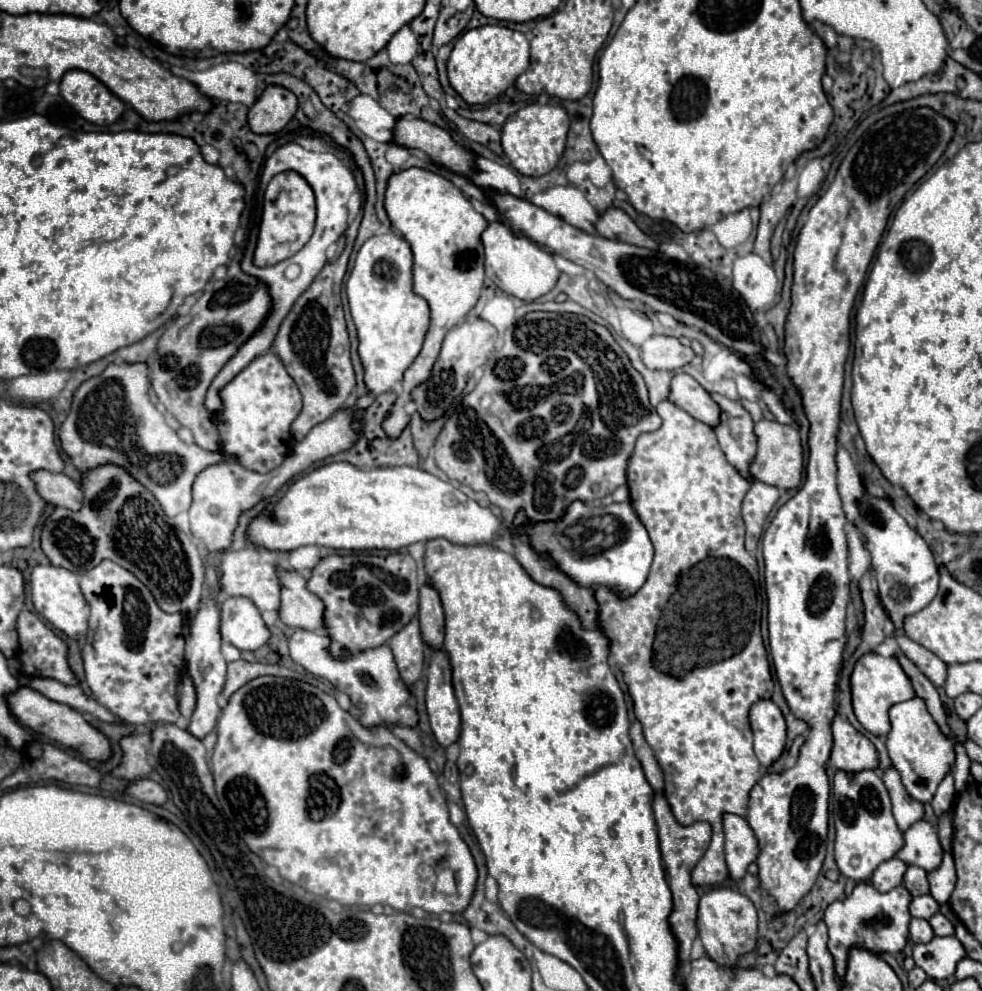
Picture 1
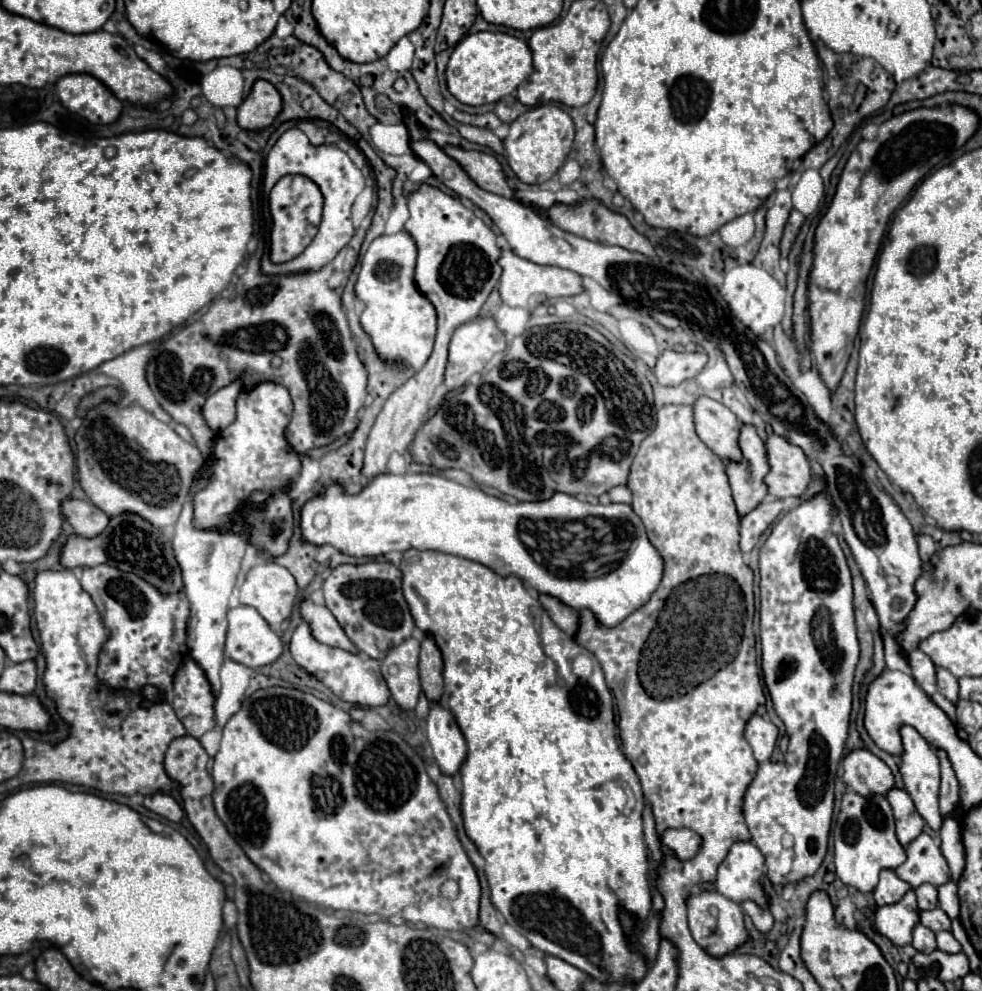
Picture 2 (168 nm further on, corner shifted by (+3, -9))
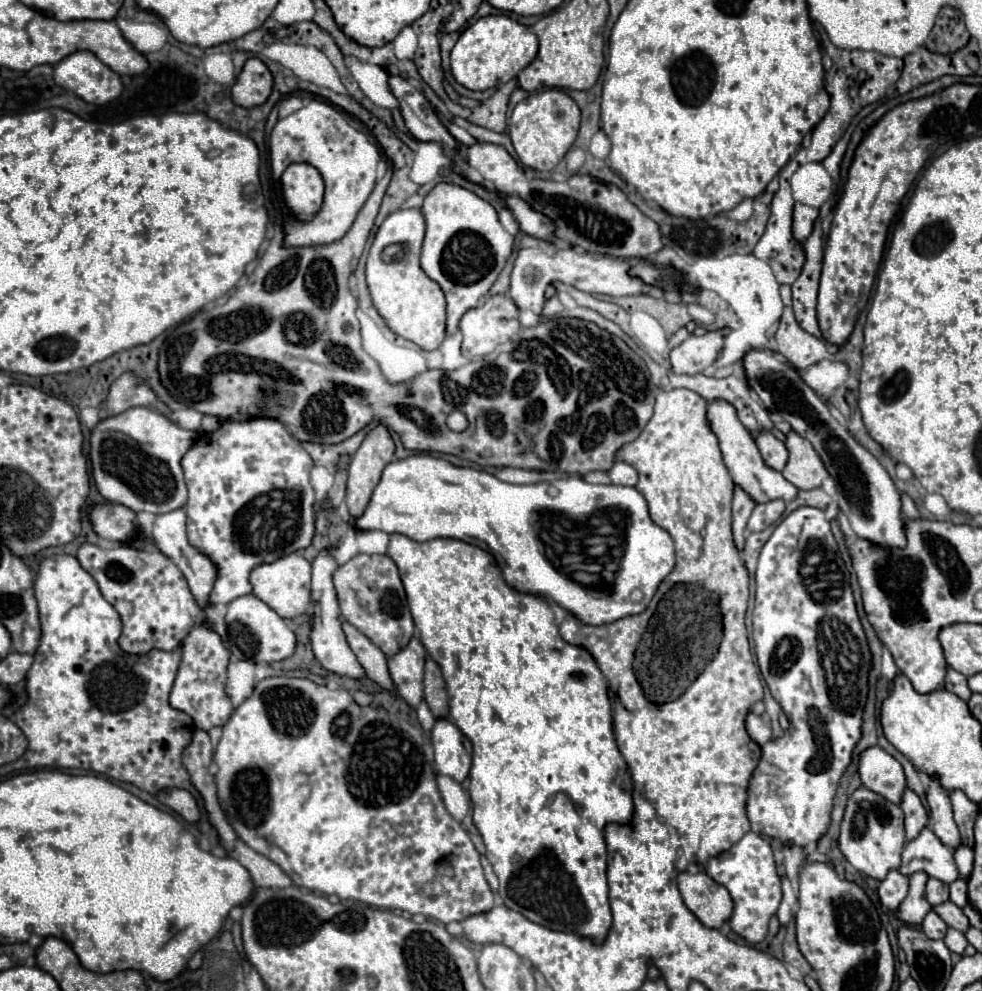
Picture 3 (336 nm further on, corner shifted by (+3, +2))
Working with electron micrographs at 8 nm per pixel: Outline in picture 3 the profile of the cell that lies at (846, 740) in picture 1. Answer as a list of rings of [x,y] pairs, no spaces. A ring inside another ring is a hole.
[[[871,747],[861,755],[859,775],[867,789],[879,793],[891,803],[901,803],[903,791],[907,789],[903,767],[881,747]]]

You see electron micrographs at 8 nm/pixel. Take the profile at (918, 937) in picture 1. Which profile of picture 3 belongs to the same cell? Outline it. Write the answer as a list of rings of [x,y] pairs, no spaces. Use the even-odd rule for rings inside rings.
[[[929,911],[927,917],[925,917],[923,923],[921,923],[921,929],[923,929],[923,933],[925,933],[929,939],[943,939],[949,927],[947,927],[947,923],[945,923],[935,911]]]

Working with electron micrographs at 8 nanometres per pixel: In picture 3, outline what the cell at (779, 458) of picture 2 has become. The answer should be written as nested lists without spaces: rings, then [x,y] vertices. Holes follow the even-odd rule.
[[[795,431],[787,433],[785,443],[789,449],[789,461],[787,467],[781,471],[783,477],[799,489],[819,487],[829,477],[829,473],[813,445],[807,439],[799,437]]]

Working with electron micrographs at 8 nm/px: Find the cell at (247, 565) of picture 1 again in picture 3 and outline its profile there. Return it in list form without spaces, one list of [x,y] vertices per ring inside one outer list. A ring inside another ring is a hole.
[[[291,553],[275,563],[259,565],[251,573],[253,595],[265,601],[279,617],[295,619],[311,609],[311,563],[299,553]]]

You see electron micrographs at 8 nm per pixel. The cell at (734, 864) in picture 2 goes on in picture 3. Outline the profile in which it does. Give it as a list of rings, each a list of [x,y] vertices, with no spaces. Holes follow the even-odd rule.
[[[749,831],[729,851],[711,857],[707,861],[705,871],[711,879],[715,879],[719,885],[723,885],[733,899],[733,913],[727,919],[729,929],[753,945],[761,943],[769,933],[769,919],[777,913],[777,907],[783,899],[781,877],[775,869],[773,849],[771,849],[769,841],[763,839],[761,835]]]

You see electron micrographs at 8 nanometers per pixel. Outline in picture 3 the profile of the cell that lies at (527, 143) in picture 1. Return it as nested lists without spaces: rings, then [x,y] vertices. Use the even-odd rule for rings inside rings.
[[[545,89],[523,99],[509,117],[509,137],[517,151],[519,161],[525,167],[537,171],[553,171],[555,165],[565,157],[573,141],[577,139],[581,123],[581,111],[577,103],[561,89]]]

